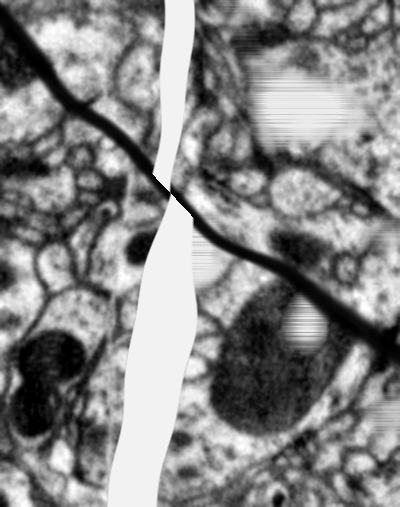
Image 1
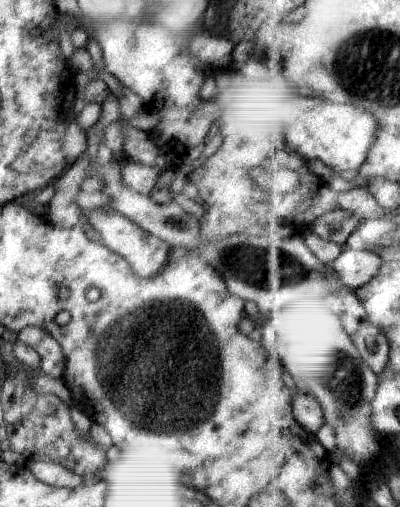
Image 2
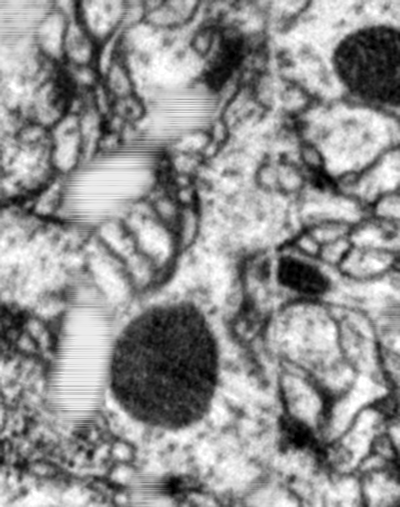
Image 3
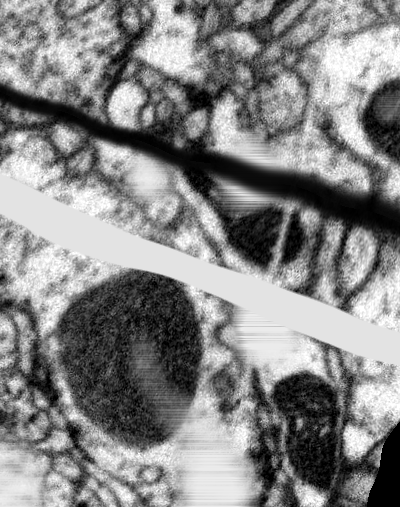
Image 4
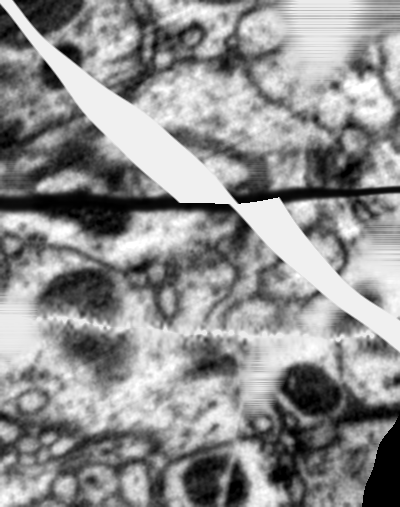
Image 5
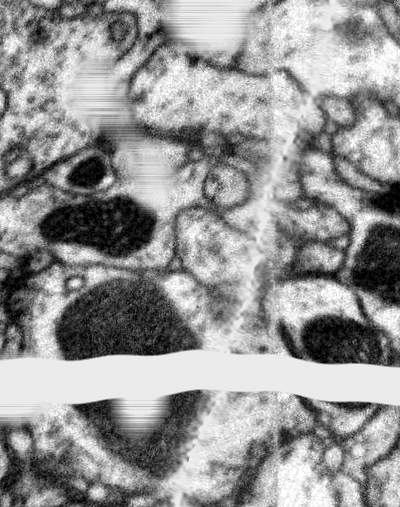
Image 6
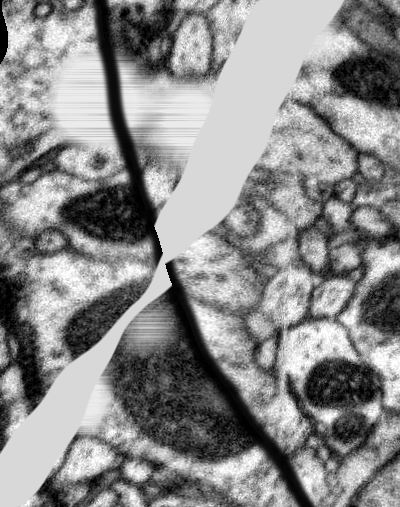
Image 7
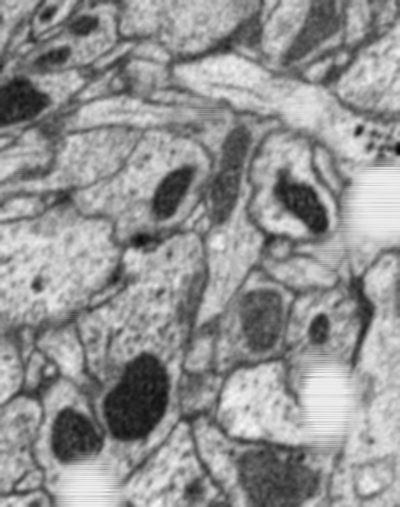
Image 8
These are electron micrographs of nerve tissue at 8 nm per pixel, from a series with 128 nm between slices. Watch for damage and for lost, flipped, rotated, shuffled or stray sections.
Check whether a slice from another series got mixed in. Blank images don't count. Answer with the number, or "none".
8

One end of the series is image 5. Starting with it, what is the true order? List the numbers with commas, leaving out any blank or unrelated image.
5, 6, 7, 1, 4, 2, 3

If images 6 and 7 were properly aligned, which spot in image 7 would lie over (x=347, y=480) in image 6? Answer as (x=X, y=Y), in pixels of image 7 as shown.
(x=345, y=483)

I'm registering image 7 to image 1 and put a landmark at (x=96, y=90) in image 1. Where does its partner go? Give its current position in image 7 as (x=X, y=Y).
(x=296, y=101)

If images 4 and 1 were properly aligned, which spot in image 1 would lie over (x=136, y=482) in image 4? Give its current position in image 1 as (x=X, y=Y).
(x=236, y=463)

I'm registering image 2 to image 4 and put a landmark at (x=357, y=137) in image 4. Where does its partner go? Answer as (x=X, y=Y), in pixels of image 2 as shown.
(x=326, y=91)

